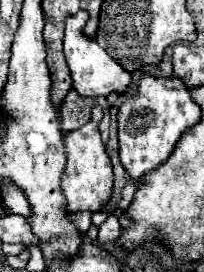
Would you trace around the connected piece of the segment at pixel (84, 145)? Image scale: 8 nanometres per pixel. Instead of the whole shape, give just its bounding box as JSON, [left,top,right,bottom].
[60,106,112,213]

